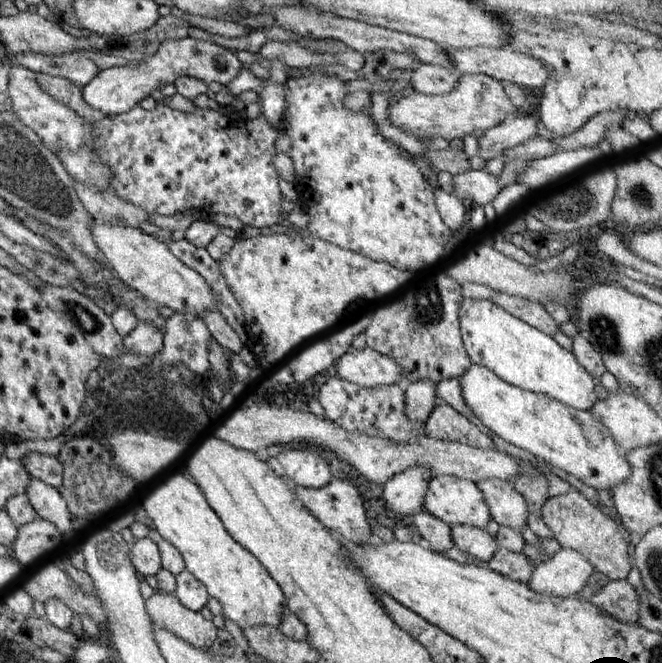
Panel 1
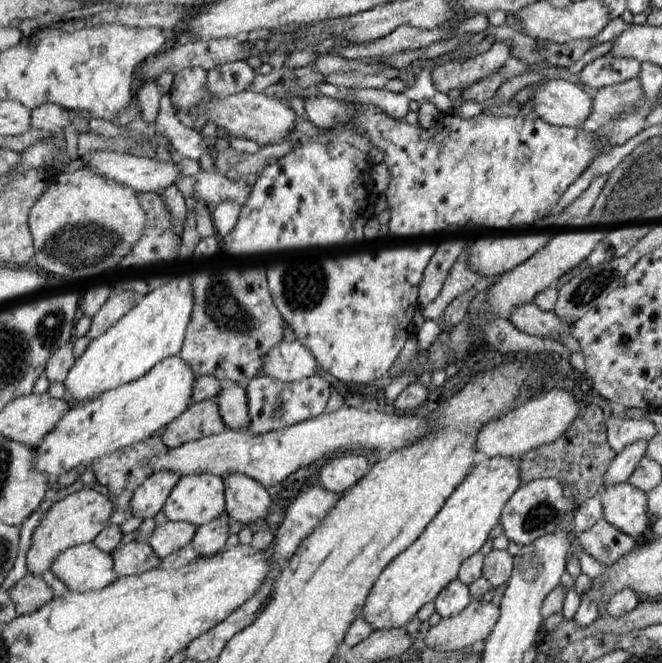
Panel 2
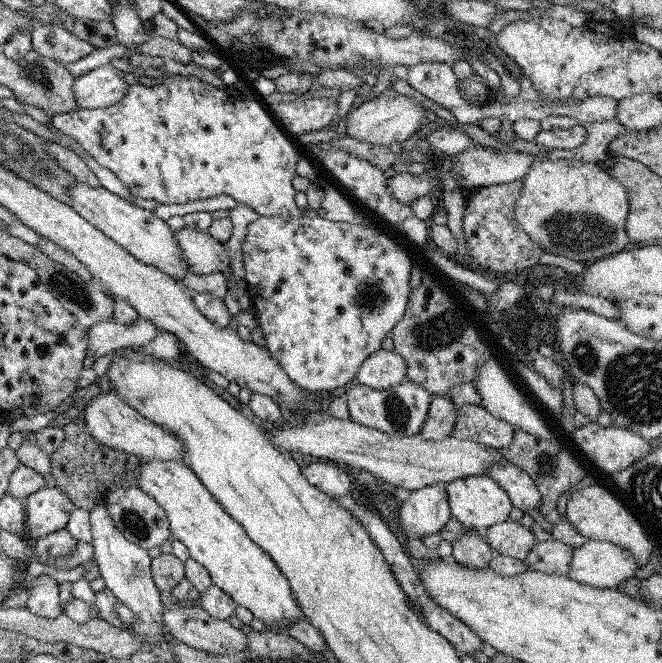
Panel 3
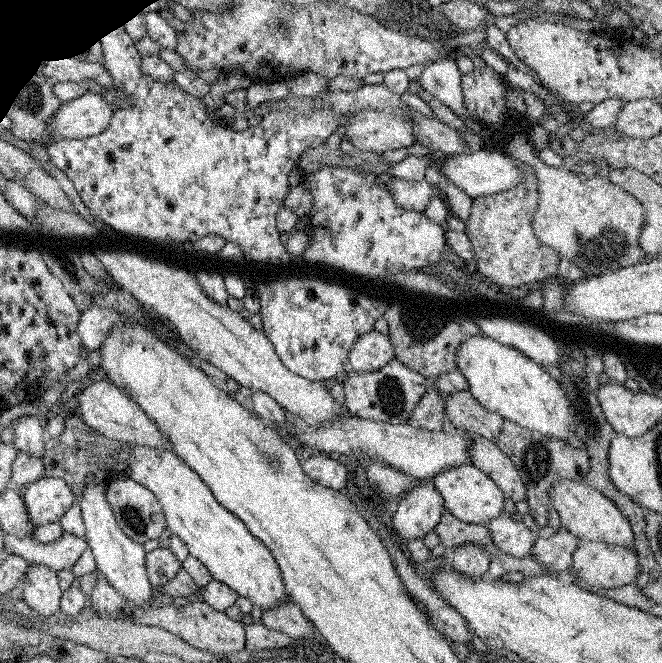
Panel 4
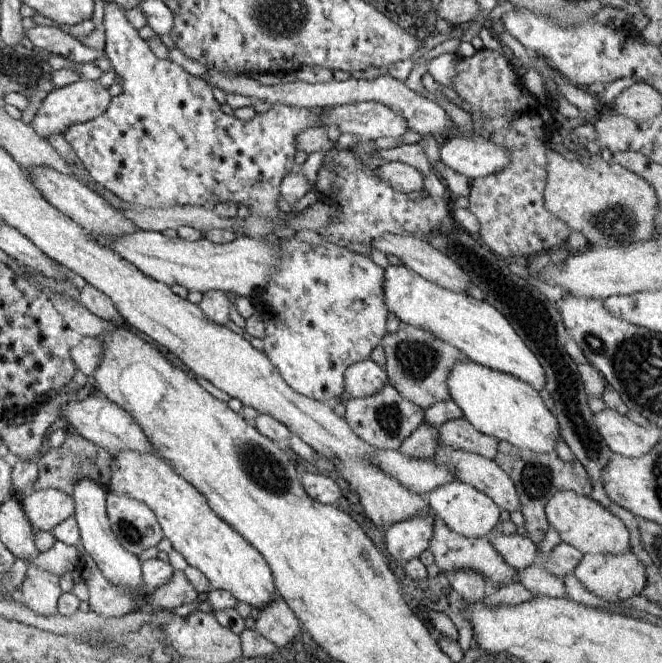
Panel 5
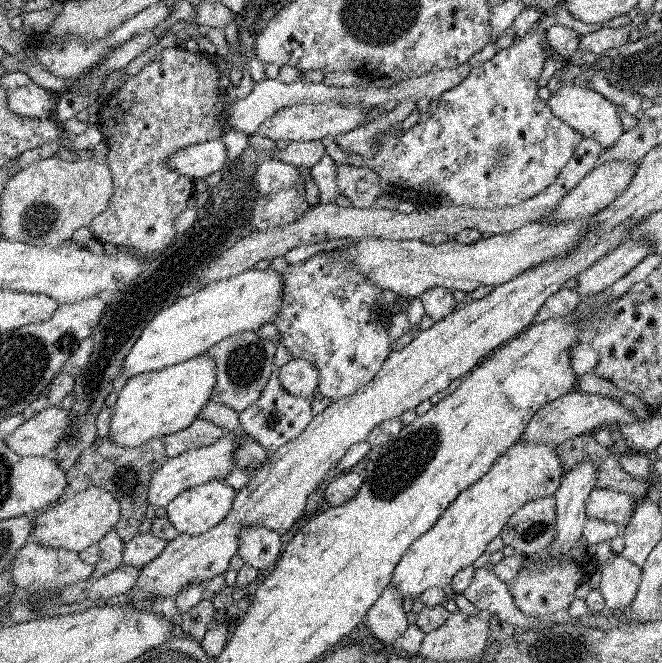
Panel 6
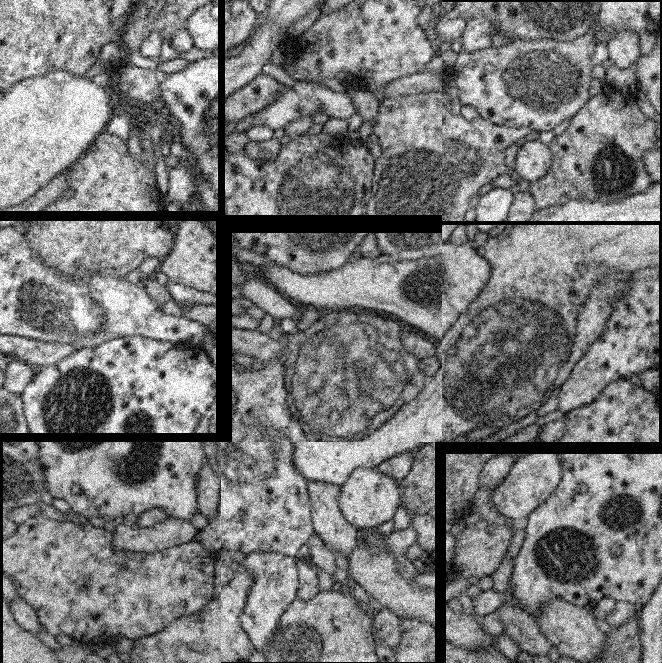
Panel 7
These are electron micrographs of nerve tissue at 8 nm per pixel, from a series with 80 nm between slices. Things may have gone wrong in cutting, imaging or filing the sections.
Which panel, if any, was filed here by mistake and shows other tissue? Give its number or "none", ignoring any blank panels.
7

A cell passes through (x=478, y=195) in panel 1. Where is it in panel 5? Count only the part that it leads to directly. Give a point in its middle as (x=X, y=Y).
(x=403, y=178)

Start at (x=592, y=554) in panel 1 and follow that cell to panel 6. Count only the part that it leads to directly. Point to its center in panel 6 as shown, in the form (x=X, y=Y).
(x=71, y=524)

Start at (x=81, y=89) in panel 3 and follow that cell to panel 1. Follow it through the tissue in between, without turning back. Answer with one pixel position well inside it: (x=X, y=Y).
(x=115, y=91)

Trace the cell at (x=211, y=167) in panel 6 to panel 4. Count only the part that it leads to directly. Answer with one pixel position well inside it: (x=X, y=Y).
(x=487, y=173)

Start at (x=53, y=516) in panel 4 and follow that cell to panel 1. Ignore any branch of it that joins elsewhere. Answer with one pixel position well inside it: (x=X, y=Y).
(x=36, y=542)

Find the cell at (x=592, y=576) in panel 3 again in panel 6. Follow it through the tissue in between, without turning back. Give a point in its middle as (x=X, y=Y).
(x=43, y=571)

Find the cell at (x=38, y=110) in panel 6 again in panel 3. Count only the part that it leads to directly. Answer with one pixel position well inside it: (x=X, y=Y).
(x=644, y=112)

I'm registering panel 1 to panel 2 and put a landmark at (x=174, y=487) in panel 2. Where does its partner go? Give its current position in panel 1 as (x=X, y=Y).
(x=478, y=489)

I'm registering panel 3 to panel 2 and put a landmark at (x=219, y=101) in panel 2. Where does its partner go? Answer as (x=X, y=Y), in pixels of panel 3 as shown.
(x=434, y=99)

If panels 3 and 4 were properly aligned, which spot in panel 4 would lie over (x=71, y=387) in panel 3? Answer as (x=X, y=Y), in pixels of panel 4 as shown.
(x=68, y=374)

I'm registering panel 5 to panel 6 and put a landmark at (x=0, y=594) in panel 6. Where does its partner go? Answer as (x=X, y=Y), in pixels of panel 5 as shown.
(x=661, y=594)

